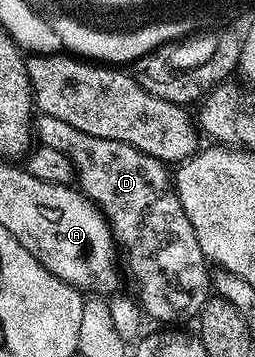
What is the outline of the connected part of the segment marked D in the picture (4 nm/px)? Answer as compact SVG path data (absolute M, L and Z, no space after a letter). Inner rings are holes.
M42 113L34 116L33 135L42 146L57 149L73 161L78 190L98 207L111 226L122 270L126 278L127 275L131 278L131 287L135 290L133 299L139 304L142 314L148 320L156 319L159 325L179 325L182 319L194 320L212 294L212 274L207 271L209 260L201 253L201 245L197 245L197 233L193 233L193 225L189 225L189 217L185 217L185 209L181 209L168 164L121 141L89 137L89 133L81 133L81 129L73 129L73 125Z

